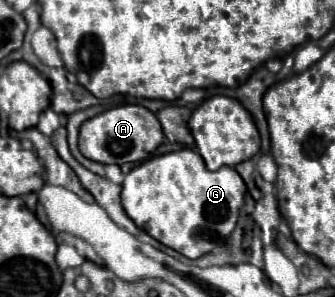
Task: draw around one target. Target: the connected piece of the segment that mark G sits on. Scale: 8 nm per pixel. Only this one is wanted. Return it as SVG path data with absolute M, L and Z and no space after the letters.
M181 149L151 157L133 167L125 175L125 181L121 183L121 205L127 217L131 217L133 223L145 233L149 233L153 239L175 249L187 259L199 259L227 243L231 231L235 229L243 197L245 197L245 183L233 167L221 167L217 171L209 171L205 169L201 155L193 149Z

